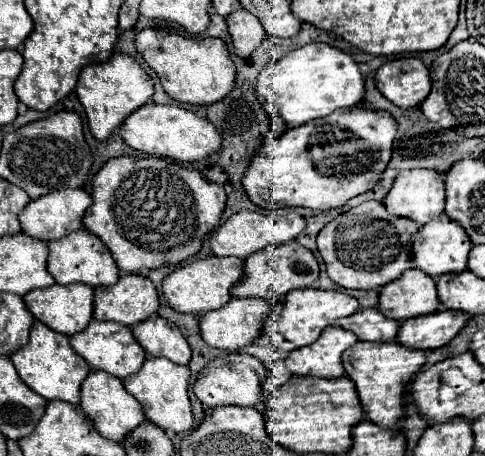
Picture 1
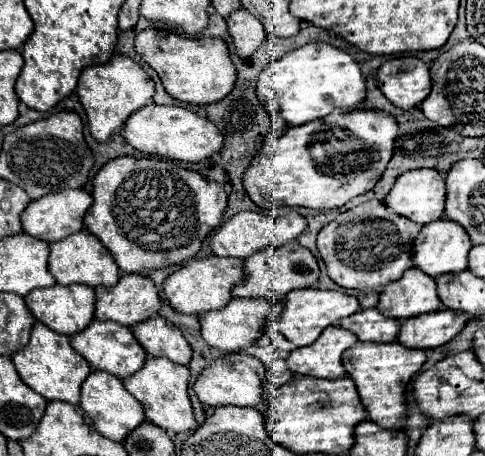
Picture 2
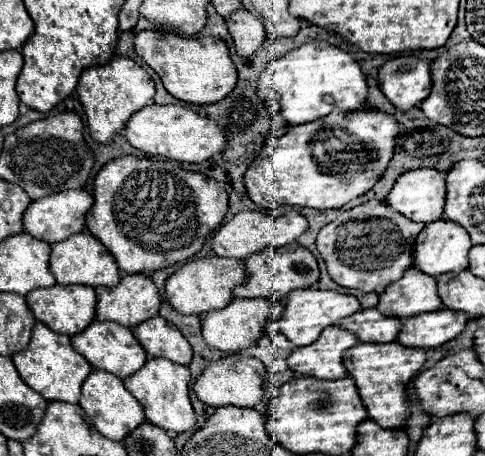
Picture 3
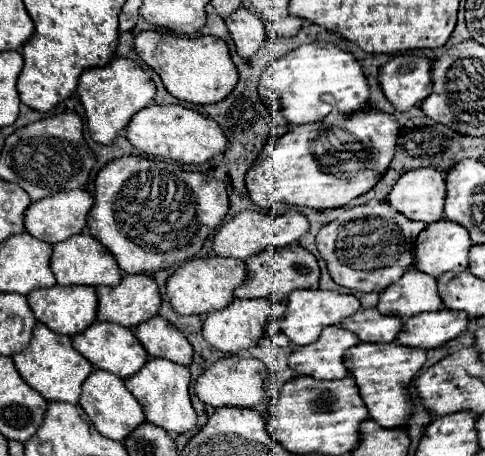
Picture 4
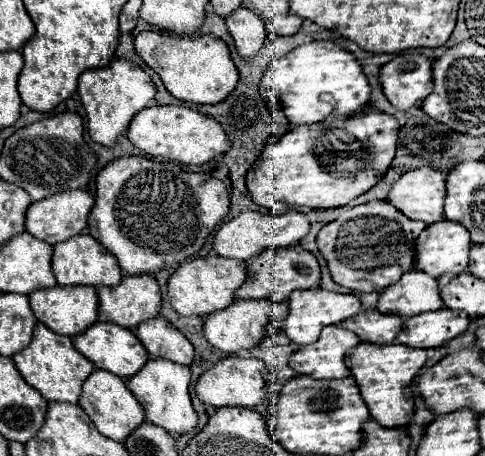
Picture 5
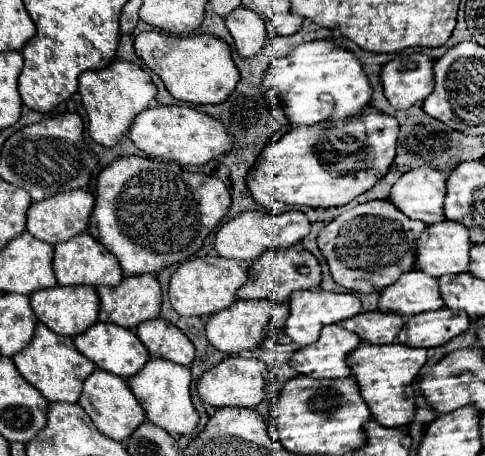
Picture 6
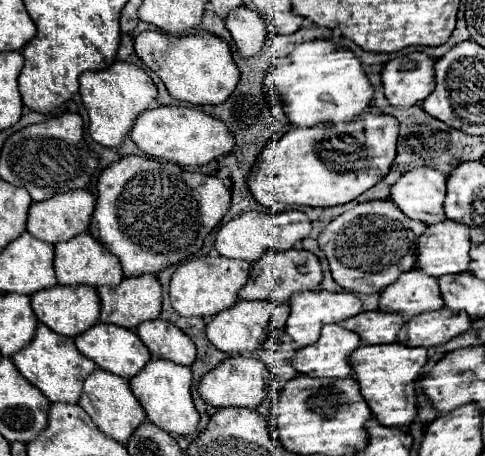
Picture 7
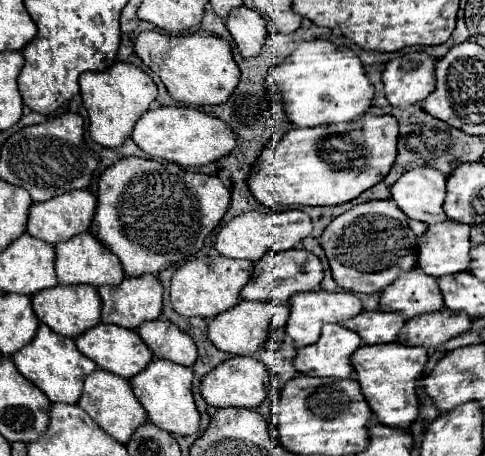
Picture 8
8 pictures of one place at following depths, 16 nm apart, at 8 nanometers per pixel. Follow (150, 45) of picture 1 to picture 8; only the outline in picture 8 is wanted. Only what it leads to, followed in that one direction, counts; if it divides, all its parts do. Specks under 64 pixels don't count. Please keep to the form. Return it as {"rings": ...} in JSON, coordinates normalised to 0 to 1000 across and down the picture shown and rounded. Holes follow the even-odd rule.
{"rings":[[[330,66],[289,70],[276,88],[276,110],[285,127],[334,171],[342,197],[359,219],[396,232],[466,224],[495,175],[495,154],[478,127],[474,96],[425,66],[363,79]]]}

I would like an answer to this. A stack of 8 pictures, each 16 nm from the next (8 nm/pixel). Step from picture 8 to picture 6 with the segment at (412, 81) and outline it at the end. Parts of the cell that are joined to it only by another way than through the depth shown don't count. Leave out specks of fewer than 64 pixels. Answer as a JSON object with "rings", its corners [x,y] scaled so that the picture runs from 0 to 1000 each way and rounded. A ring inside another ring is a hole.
{"rings":[[[874,118],[816,123],[784,158],[792,211],[816,241],[841,241],[870,224],[895,193],[891,132]]]}

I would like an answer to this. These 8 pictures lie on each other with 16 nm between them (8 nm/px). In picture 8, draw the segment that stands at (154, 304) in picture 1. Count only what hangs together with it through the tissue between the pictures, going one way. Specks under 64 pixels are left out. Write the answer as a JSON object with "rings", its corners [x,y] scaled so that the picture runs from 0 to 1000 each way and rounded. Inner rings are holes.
{"rings":[[[297,601],[285,610],[256,610],[243,627],[206,627],[210,654],[210,706],[243,711],[252,719],[280,724],[293,706],[322,702],[334,684],[334,623],[318,601]]]}

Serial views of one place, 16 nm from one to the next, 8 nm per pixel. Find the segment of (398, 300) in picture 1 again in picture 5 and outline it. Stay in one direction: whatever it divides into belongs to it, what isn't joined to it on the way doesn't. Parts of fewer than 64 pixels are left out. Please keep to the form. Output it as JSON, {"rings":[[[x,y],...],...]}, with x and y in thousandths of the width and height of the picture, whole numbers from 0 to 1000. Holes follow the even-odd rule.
{"rings":[[[841,592],[816,623],[804,623],[784,645],[779,680],[792,689],[816,693],[858,693],[866,684],[911,675],[911,658],[903,645],[899,610],[866,596]]]}

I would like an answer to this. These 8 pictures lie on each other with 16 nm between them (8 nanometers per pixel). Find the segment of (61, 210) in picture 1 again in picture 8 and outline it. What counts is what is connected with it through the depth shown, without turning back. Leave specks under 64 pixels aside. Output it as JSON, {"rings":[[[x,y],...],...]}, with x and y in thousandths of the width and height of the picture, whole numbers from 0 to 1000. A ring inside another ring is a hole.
{"rings":[[[148,417],[115,434],[103,434],[95,443],[70,443],[58,465],[58,513],[103,535],[144,526],[148,518],[181,504],[194,461],[198,461],[198,434],[181,417]]]}

